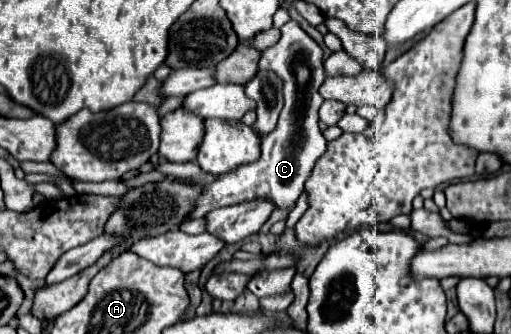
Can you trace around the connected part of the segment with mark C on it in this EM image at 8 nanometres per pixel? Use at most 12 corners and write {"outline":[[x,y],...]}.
{"outline":[[291,19],[261,53],[285,107],[259,161],[207,185],[189,219],[267,199],[293,209],[327,149],[321,47]]}

